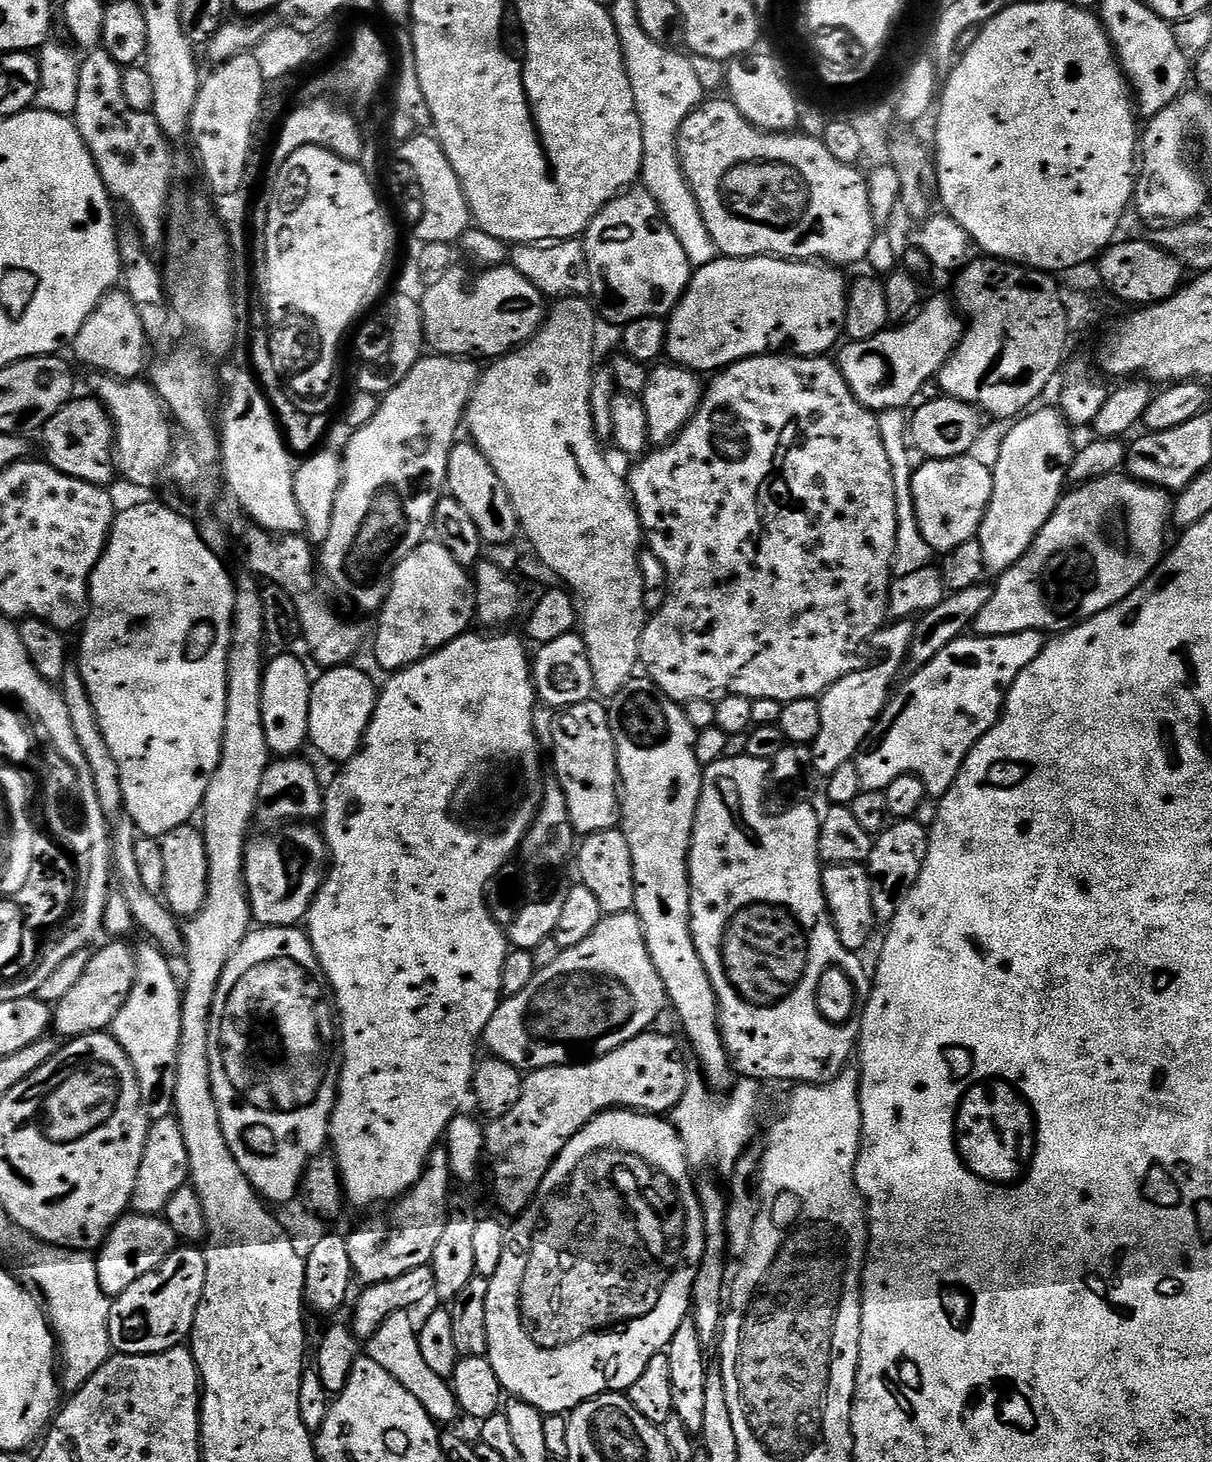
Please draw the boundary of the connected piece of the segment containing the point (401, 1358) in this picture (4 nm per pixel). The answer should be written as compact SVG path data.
M405 1310L390 1314L390 1318L386 1318L386 1322L375 1335L375 1339L380 1340L381 1350L384 1351L379 1353L378 1359L393 1378L402 1386L406 1386L406 1390L410 1390L410 1394L414 1394L418 1402L422 1402L426 1414L430 1414L430 1418L435 1420L437 1425L448 1426L444 1424L461 1415L460 1403L456 1400L451 1383L445 1377L434 1374L430 1366L426 1366L426 1361L422 1358L418 1324L417 1321L412 1321L412 1315L411 1311Z

